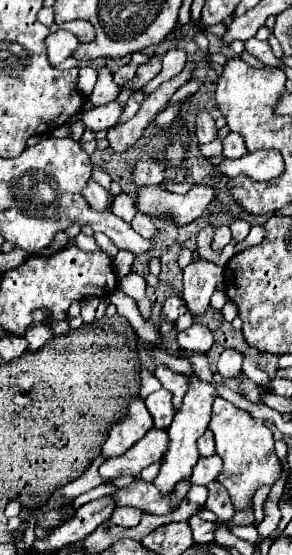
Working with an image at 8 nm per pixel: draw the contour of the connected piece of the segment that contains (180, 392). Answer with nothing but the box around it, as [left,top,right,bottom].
[154,363,188,409]

